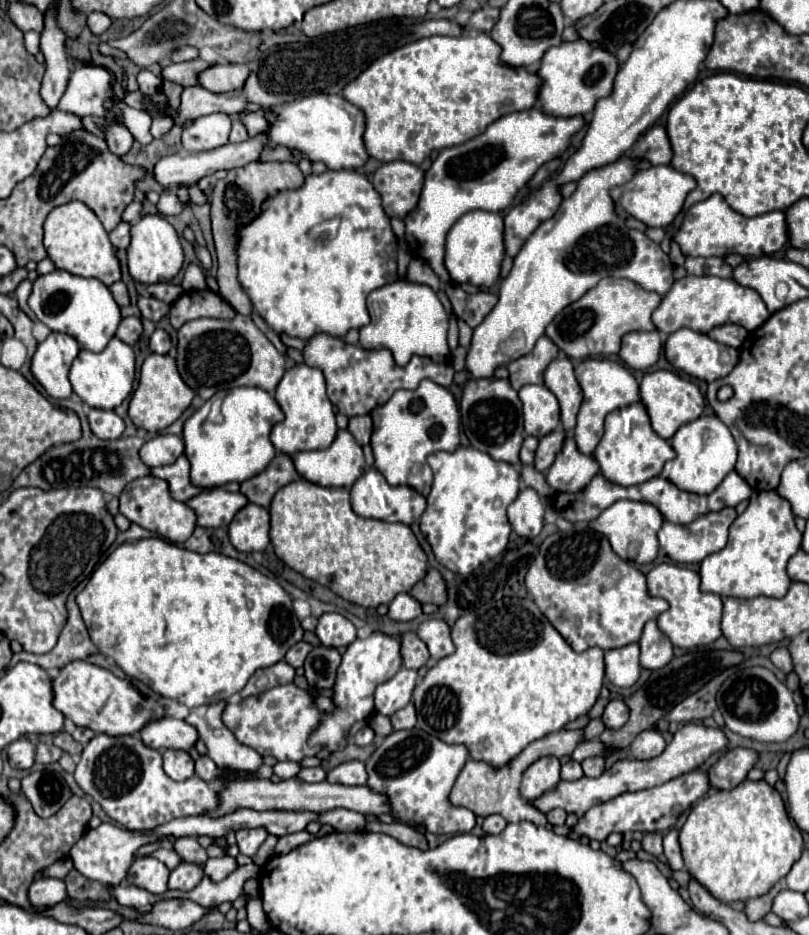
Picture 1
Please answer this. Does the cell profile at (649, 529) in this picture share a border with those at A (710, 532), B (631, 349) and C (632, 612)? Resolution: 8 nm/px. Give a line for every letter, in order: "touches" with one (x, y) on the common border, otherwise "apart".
A: touches (658, 530)
B: apart
C: touches (608, 541)

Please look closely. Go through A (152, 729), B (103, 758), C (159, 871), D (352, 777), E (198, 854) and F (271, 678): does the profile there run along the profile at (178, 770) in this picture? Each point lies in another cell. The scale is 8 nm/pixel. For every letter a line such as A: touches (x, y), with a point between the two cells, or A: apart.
A: touches (176, 749)
B: touches (167, 774)
C: apart
D: apart
E: apart
F: apart

